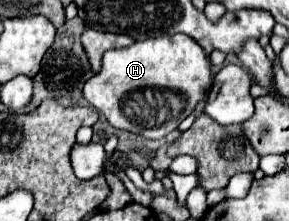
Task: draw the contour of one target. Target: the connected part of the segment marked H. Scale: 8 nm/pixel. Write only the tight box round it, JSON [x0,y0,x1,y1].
[84,33,214,139]

